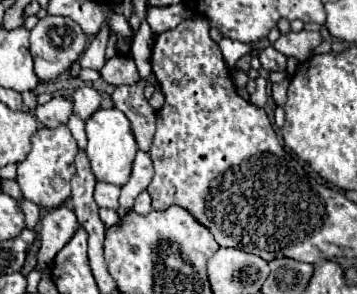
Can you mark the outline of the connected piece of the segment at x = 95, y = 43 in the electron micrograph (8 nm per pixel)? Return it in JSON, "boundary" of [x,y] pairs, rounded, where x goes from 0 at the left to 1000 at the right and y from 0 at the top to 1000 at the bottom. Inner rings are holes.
{"boundary":[[[291,75],[280,109],[263,122],[263,136],[252,143],[252,156],[235,170],[235,184],[224,190],[224,218],[230,231],[263,231],[263,238],[280,238],[297,211],[291,197],[291,177],[297,177],[297,150],[303,150],[303,122],[308,122],[308,95],[303,82]]]}

